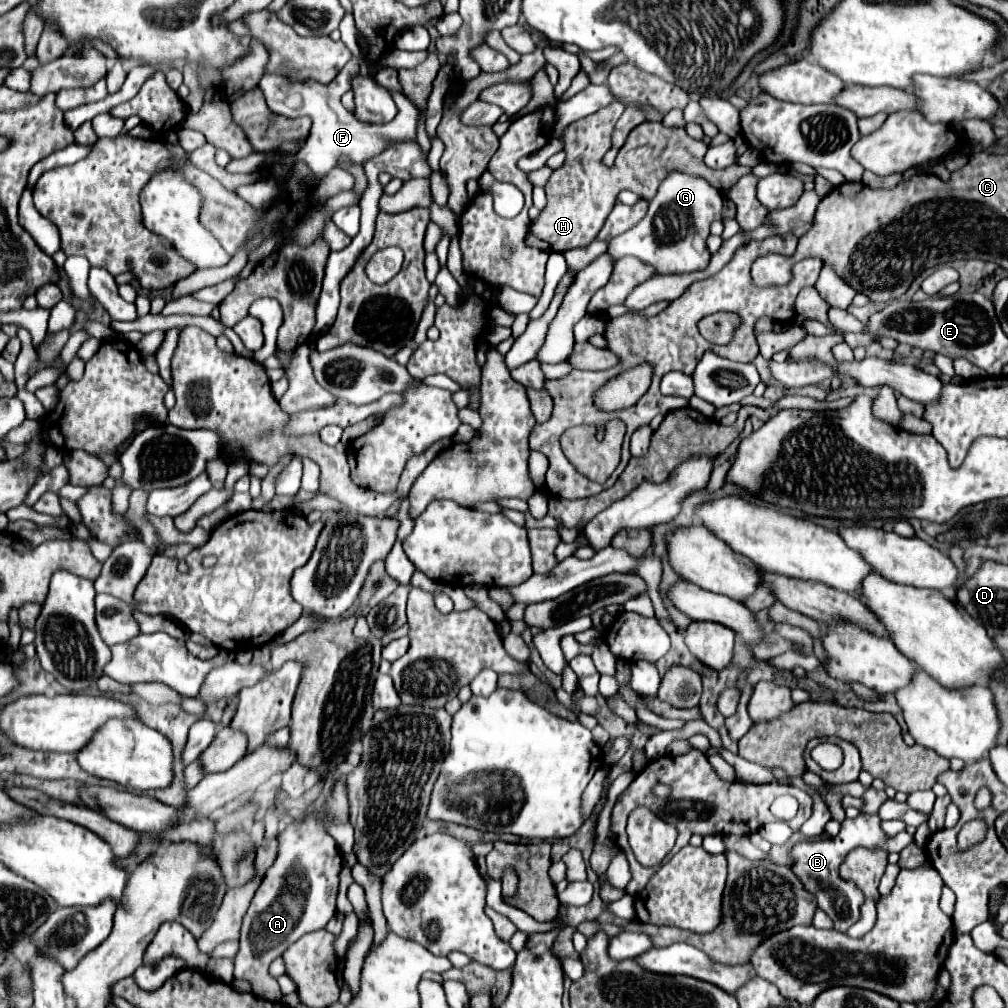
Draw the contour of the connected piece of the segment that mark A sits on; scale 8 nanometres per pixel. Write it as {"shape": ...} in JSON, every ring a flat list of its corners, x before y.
{"shape":[[314,819,288,825,280,833,280,853,274,865,266,871,264,881,248,907,240,935,240,949,234,957,236,977,248,979,256,995,262,995,268,1001,282,999,276,979,268,975,268,965,302,935,326,927,336,913,340,867,342,855,336,841]]}

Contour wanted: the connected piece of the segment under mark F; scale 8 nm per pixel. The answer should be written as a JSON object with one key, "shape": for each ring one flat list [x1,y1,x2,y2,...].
{"shape":[[352,57,346,63,346,67,336,75,336,79,332,83,328,83,328,85,320,85,316,81,290,83,286,77,282,77,278,73,266,73,258,83,258,87,264,93,266,105,274,113,284,115,284,117,308,115,312,119,308,143,302,145,302,149,300,149,300,153,296,157,300,161,304,161,316,173,316,177,326,175,330,169,334,169,340,163,340,159,348,159,354,165,364,165,372,157,384,153,394,143,416,141,416,127,420,123,420,111,400,92,390,92,397,105,398,115,386,125,370,125,370,123,356,121,356,117,348,109,344,109,344,105,340,103,340,97,346,91,350,91,352,79,358,73,358,67,360,67,358,59]]}

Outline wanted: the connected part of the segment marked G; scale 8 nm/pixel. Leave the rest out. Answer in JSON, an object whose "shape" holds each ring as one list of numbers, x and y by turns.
{"shape":[[670,171,660,183,658,193,648,201,648,213,644,219,620,237,614,237,606,253,612,261,632,255,644,265,654,267,656,273,668,275,704,269,710,261,710,251,706,247,710,225,712,221,722,221,722,209,724,195,706,179,682,171]]}

